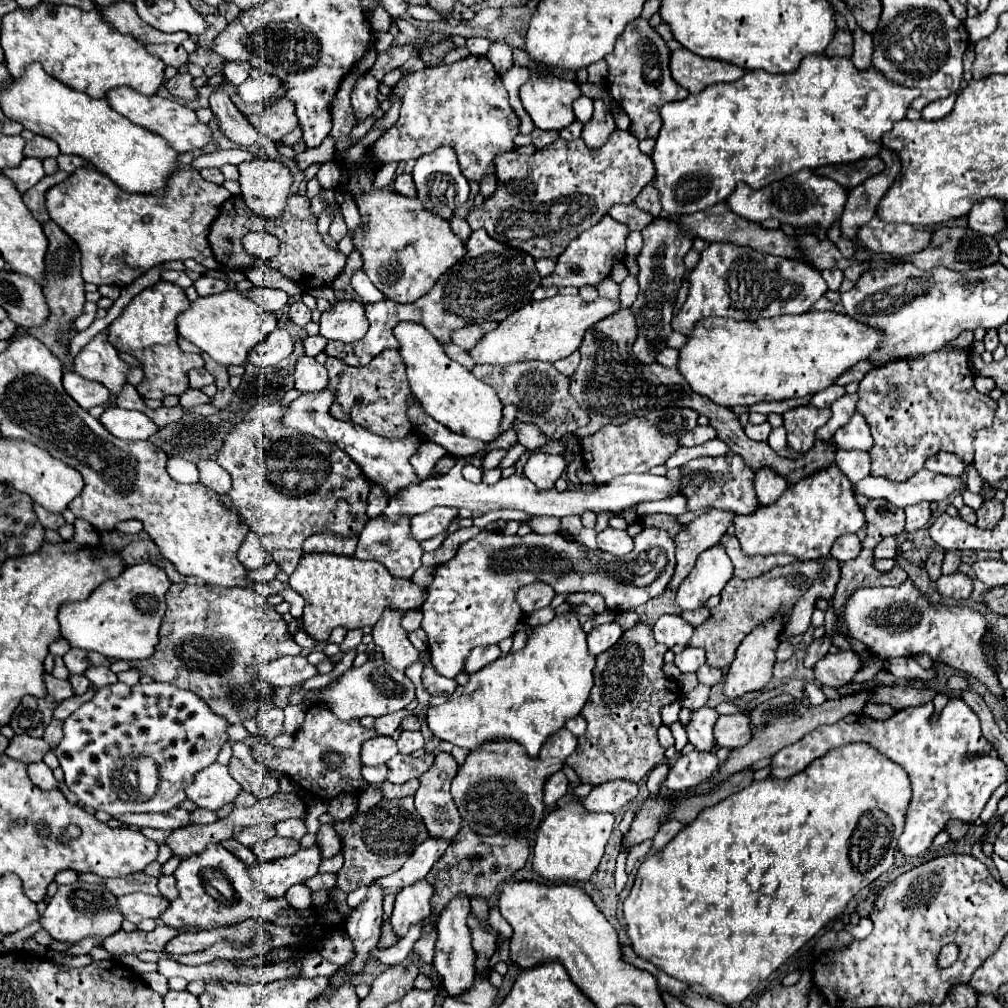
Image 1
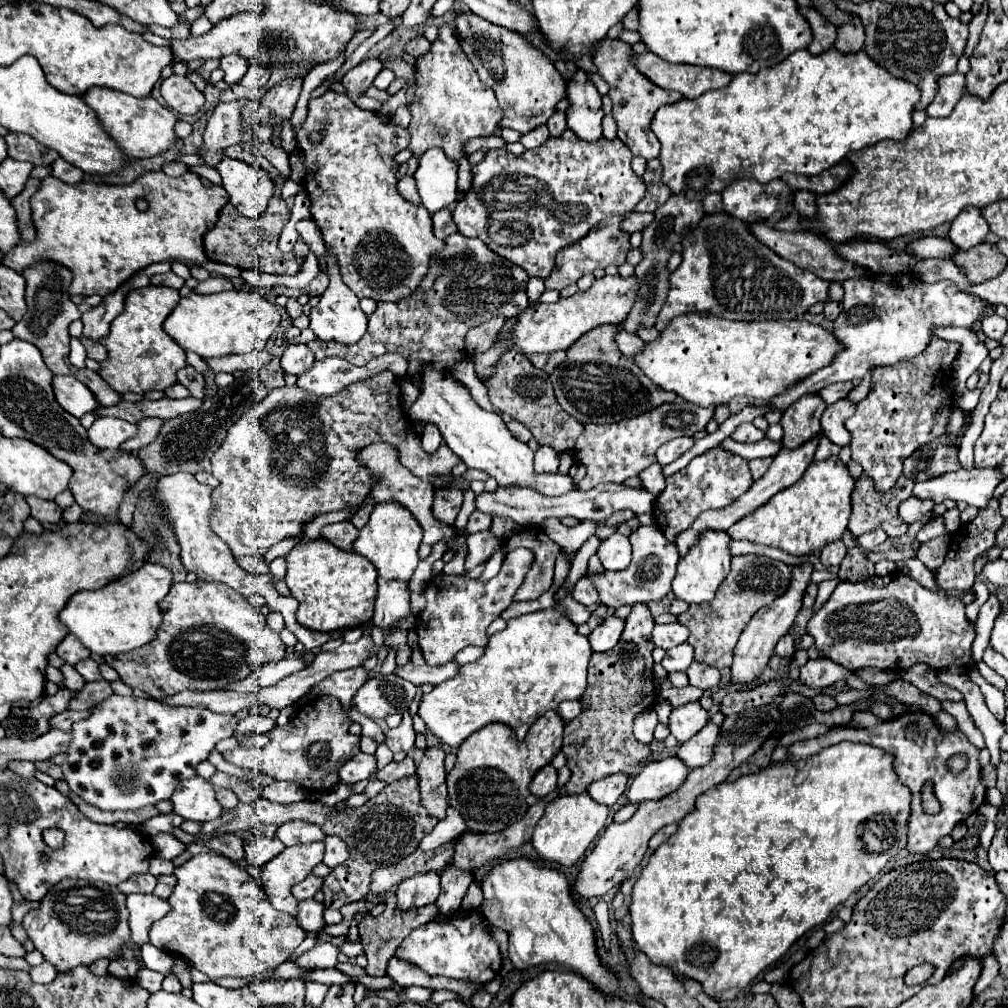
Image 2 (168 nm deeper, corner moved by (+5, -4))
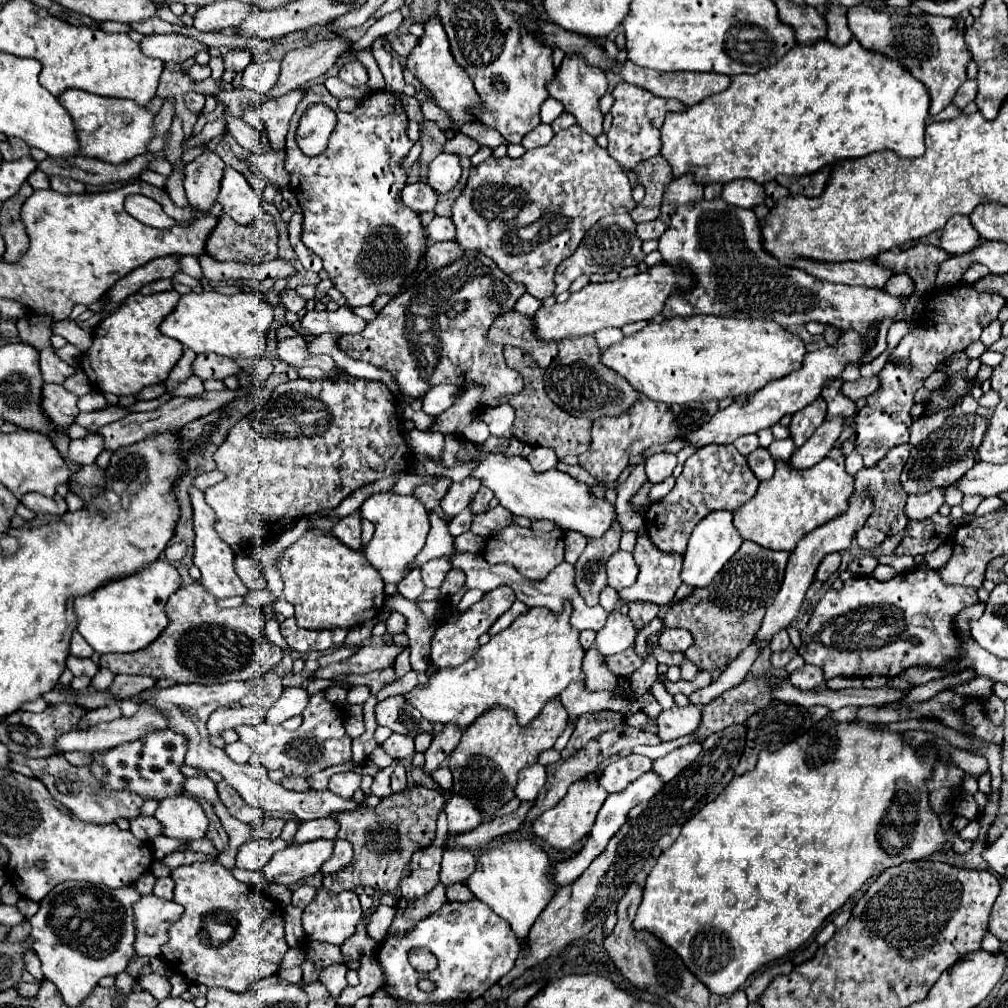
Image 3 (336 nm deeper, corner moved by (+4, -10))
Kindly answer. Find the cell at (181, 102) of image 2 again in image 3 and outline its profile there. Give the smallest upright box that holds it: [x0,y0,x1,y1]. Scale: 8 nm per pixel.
[185,92,205,114]

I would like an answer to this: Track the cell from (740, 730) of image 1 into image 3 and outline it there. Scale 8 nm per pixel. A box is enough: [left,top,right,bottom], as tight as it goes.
[653,742,701,782]

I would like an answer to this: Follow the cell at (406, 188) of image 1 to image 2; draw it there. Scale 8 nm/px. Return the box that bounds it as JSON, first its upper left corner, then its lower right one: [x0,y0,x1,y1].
[398,176,420,204]

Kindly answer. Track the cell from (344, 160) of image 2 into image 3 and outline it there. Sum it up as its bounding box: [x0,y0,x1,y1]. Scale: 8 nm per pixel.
[285,84,427,308]

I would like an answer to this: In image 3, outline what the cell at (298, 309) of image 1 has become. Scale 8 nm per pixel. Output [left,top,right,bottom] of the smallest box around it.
[279,288,307,312]

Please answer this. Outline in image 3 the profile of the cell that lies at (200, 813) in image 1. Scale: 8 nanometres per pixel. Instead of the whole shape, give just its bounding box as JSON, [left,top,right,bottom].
[129,816,159,842]

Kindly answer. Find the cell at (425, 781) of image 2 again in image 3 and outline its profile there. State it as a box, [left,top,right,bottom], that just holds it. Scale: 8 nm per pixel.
[425,724,463,774]

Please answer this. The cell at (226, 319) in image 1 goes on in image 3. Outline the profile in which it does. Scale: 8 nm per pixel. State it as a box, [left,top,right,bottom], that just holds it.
[161,290,273,360]

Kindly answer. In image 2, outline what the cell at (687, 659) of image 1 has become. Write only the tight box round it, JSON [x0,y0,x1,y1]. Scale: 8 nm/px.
[662,642,694,672]

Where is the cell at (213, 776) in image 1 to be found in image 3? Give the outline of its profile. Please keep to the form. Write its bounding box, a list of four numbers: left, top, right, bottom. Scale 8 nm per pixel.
[153,796,207,840]

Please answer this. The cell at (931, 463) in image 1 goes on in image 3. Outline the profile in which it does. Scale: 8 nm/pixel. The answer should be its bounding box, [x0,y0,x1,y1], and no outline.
[901,406,989,494]

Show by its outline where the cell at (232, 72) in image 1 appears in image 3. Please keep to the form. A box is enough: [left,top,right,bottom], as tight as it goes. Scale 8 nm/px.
[223,50,251,70]

